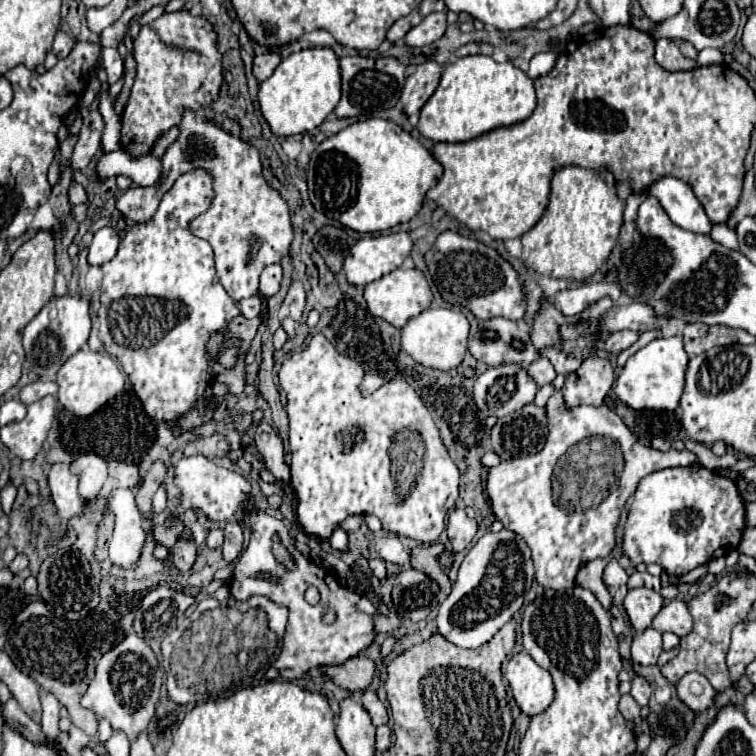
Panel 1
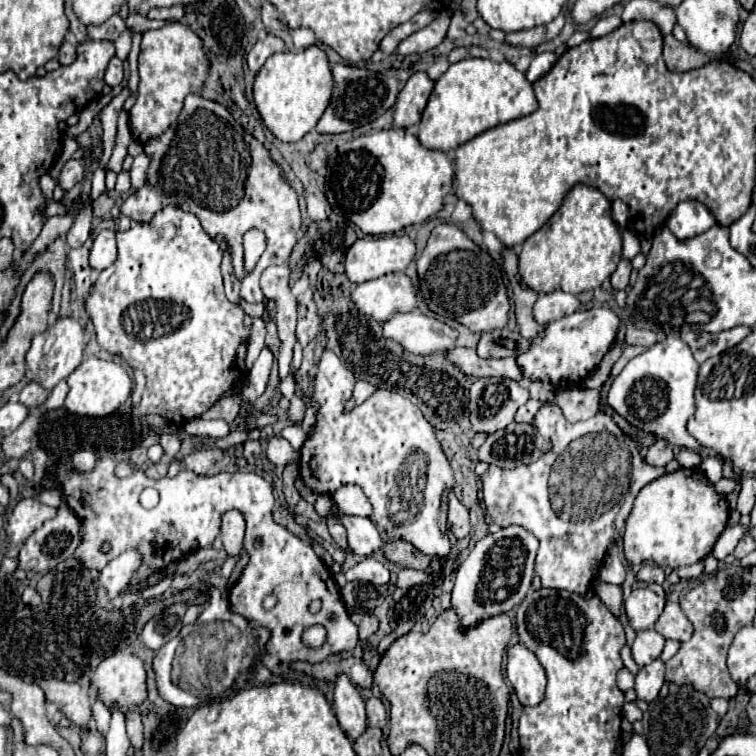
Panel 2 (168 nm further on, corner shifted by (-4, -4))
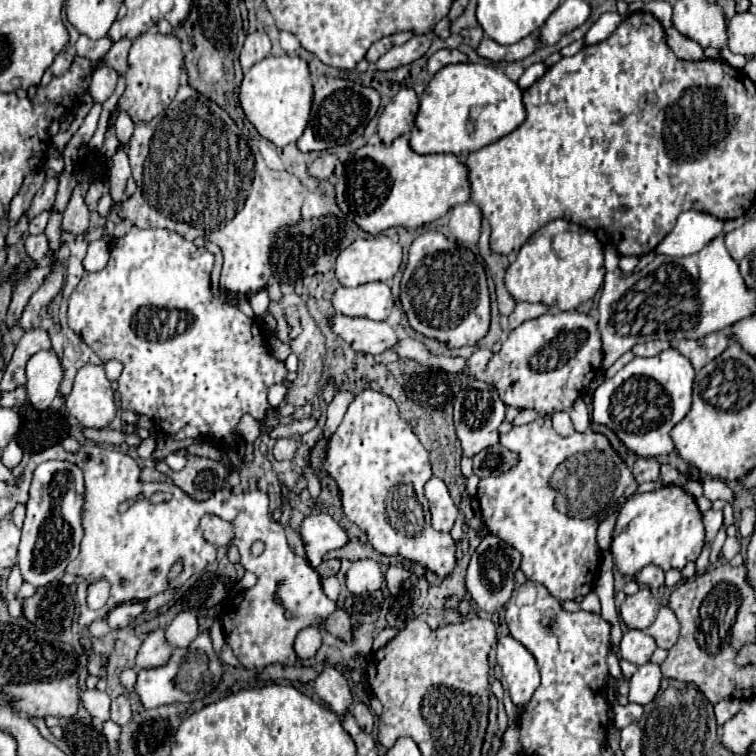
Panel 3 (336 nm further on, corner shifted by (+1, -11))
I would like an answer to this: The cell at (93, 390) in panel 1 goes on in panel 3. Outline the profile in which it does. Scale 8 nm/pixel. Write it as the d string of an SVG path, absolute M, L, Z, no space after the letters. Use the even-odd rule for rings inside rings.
M84 364L74 378L74 386L70 396L66 398L66 410L68 414L72 414L82 426L86 428L104 428L108 426L116 412L118 412L118 402L114 398L114 390L104 374L104 366L96 366L96 364Z

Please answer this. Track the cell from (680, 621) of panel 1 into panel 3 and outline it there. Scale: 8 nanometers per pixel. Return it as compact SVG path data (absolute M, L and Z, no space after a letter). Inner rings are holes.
M662 606L654 624L646 628L646 634L650 634L660 648L670 650L680 636L680 624L678 624L674 612L668 606Z

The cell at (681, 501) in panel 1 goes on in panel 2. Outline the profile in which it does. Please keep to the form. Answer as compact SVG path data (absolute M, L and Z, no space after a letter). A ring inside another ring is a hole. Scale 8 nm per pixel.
M679 469L675 473L661 475L641 489L633 509L625 521L623 551L631 565L643 565L653 561L671 569L693 565L701 561L725 531L729 507L723 495L717 495L713 485L697 469Z

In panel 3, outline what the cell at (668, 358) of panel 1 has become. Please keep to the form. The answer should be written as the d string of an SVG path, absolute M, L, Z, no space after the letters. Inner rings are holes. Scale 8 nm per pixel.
M668 348L660 356L634 358L614 378L604 380L592 400L592 420L616 432L636 456L666 456L674 452L670 430L688 414L692 400L694 368L678 350Z

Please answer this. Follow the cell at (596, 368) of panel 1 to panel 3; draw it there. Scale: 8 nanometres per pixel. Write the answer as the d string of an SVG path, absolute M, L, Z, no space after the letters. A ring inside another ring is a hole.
M556 412L556 414L552 416L552 424L554 424L554 430L556 430L560 436L570 436L570 434L574 434L574 424L572 424L568 412Z

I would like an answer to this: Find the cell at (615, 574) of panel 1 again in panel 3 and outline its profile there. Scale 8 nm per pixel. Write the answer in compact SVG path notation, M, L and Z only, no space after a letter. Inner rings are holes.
M612 514L612 516L608 516L606 520L600 522L600 526L598 526L598 546L600 546L600 550L608 550L612 546L614 526L616 526L616 514Z

